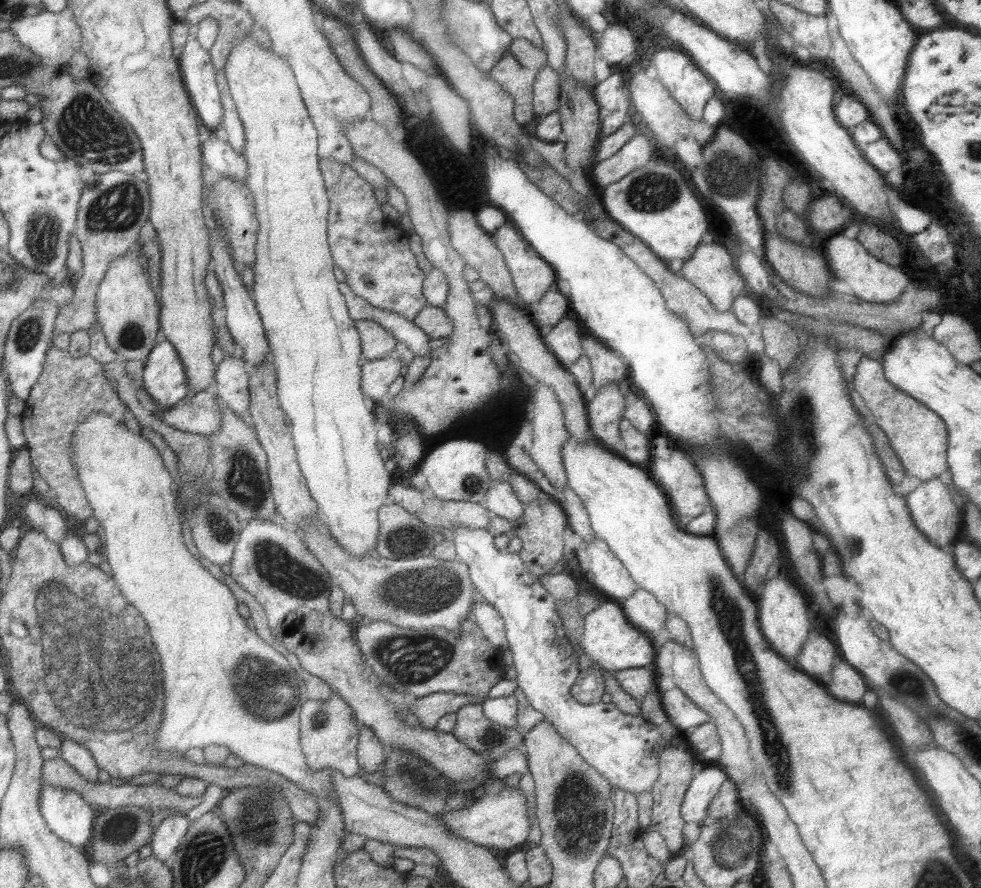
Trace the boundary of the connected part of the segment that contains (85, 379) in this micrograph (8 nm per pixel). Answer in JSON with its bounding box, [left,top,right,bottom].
[21,344,127,522]

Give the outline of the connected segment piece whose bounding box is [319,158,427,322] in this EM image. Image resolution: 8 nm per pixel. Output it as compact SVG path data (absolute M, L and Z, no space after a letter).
M325 158L319 160L319 170L329 196L327 244L333 264L343 270L345 282L357 296L379 310L401 314L413 322L417 312L427 306L427 300L423 296L425 274L417 268L415 256L409 252L409 234L381 216L381 204L375 200L373 186L349 164Z

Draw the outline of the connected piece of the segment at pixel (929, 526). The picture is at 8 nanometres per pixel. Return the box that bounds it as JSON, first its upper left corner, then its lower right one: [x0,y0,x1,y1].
[905,476,963,550]

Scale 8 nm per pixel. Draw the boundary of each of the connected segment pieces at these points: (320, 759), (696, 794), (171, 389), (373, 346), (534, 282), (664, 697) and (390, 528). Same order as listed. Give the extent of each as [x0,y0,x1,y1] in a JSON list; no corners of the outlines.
[[301,692,361,776],[681,768,729,824],[141,340,187,410],[355,320,397,362],[493,222,555,304],[661,688,709,736],[373,504,435,560]]

